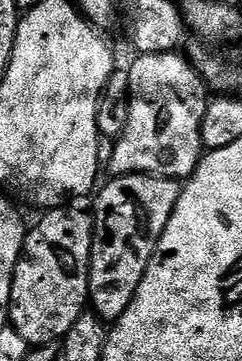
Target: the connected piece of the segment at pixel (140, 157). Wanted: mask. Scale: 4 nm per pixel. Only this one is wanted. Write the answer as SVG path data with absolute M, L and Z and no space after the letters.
M141 53L133 65L127 66L130 75L130 123L126 125L123 135L115 138L112 158L107 158L106 169L112 177L129 177L135 173L151 173L154 177L171 177L187 179L200 165L200 158L206 150L202 143L202 119L210 100L210 90L196 69L175 53Z

